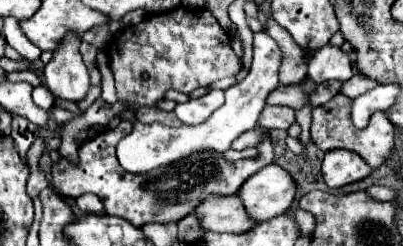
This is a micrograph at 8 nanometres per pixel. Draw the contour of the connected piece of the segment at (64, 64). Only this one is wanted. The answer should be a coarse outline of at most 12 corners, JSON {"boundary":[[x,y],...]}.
{"boundary":[[68,33],[46,65],[46,89],[80,103],[90,75]]}

